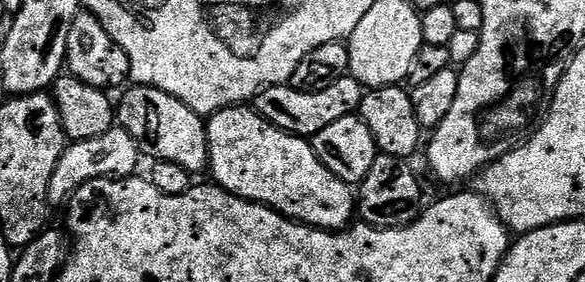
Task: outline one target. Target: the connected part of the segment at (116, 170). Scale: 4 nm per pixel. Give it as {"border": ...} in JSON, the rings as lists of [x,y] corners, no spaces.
{"border":[[[120,125],[111,127],[108,133],[100,133],[100,137],[80,139],[71,142],[66,152],[56,165],[56,173],[52,173],[52,181],[48,185],[47,199],[51,204],[69,204],[70,199],[84,185],[93,179],[128,179],[135,174],[138,167],[140,148],[136,140]]]}

